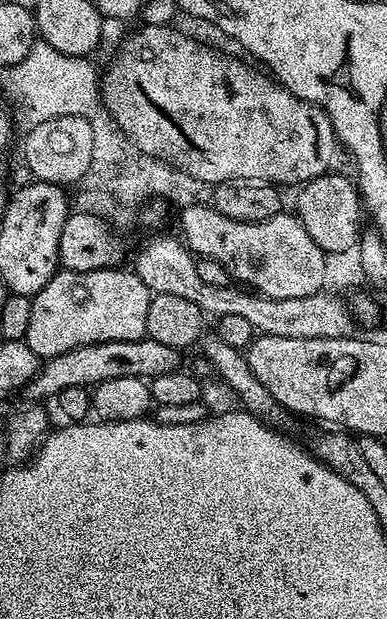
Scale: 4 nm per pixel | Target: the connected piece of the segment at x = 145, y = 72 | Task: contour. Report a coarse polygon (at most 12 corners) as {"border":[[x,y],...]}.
{"border":[[145,24],[103,70],[143,156],[299,187],[330,119],[247,60]]}

